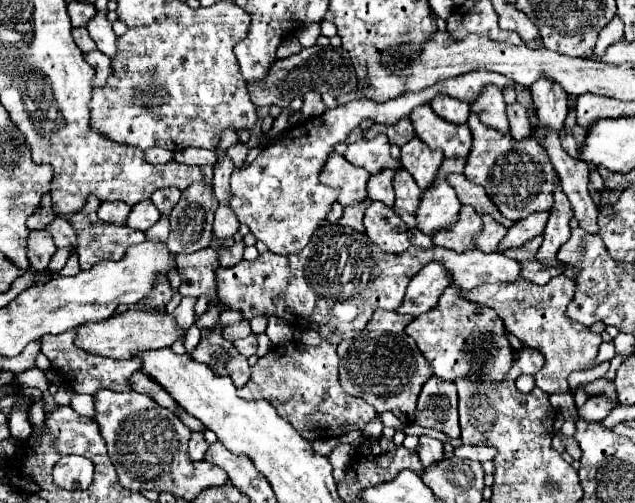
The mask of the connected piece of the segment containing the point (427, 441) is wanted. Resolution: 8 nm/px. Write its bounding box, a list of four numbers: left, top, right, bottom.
[417,436,443,466]

